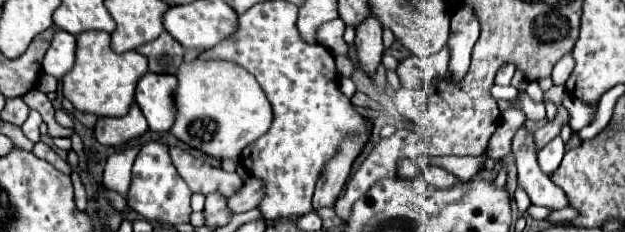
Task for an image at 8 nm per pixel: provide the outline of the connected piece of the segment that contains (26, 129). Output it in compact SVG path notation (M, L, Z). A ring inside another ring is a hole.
M29 110L29 118L21 126L21 130L33 144L39 142L39 124L41 124L41 114L37 110Z

